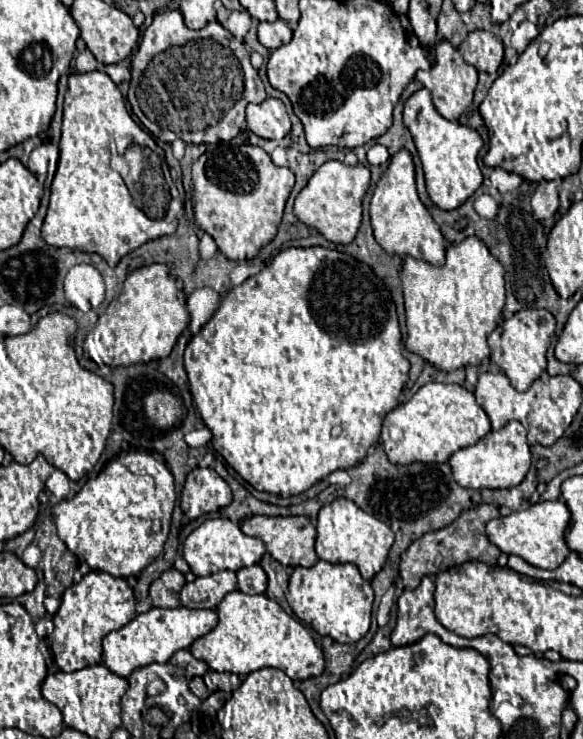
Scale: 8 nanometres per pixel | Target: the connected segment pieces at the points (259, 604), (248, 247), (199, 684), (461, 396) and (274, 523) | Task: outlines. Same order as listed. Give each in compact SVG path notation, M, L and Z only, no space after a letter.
M239 590L229 592L217 606L217 616L219 624L189 648L191 654L207 662L211 670L247 676L271 666L283 670L291 680L307 680L323 672L323 652L317 648L309 630L265 594L249 596Z
M219 142L193 162L195 224L213 236L229 260L251 260L275 238L293 184L295 174L275 166L263 148Z
M193 678L193 680L189 682L189 688L191 688L191 692L193 692L197 698L201 698L201 700L205 700L205 698L211 694L211 692L207 690L203 678Z
M427 382L407 404L401 404L385 416L381 444L393 464L431 464L447 462L453 452L479 442L487 432L491 432L489 418L477 404L473 392L459 384Z
M251 516L241 524L247 536L255 536L265 542L267 552L283 566L313 566L319 558L315 554L315 526L305 516Z

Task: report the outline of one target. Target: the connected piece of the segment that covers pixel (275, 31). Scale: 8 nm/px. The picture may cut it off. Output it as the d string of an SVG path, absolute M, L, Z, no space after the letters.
M277 18L275 22L261 22L257 32L259 32L259 42L269 50L279 48L279 46L291 42L291 38L293 38L291 26L281 18Z

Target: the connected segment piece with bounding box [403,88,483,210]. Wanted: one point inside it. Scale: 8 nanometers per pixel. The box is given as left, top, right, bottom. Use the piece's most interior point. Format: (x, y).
(448, 150)

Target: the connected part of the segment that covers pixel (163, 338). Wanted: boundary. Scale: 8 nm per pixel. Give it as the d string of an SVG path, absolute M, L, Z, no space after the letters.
M149 264L131 272L123 284L123 292L109 304L95 330L87 335L84 356L98 366L104 364L109 368L167 358L179 334L189 326L187 297L179 293L175 276L171 276L165 264Z

